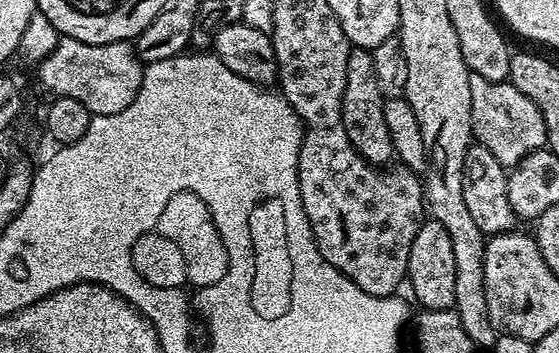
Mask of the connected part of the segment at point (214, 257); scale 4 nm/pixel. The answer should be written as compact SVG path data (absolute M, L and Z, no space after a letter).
M178 190L172 194L172 198L168 198L167 204L162 206L160 214L156 216L152 232L176 246L182 258L180 282L206 288L216 284L220 276L224 276L224 272L228 270L228 243L224 239L223 230L220 230L219 222L208 218L204 206L194 196L184 194L184 190Z

